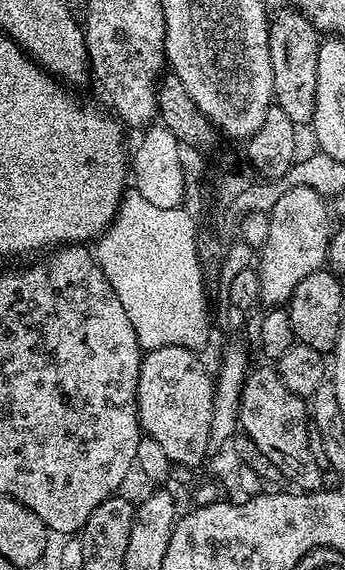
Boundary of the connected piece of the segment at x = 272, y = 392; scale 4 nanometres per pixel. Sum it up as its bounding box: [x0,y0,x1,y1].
[238,366,322,492]

